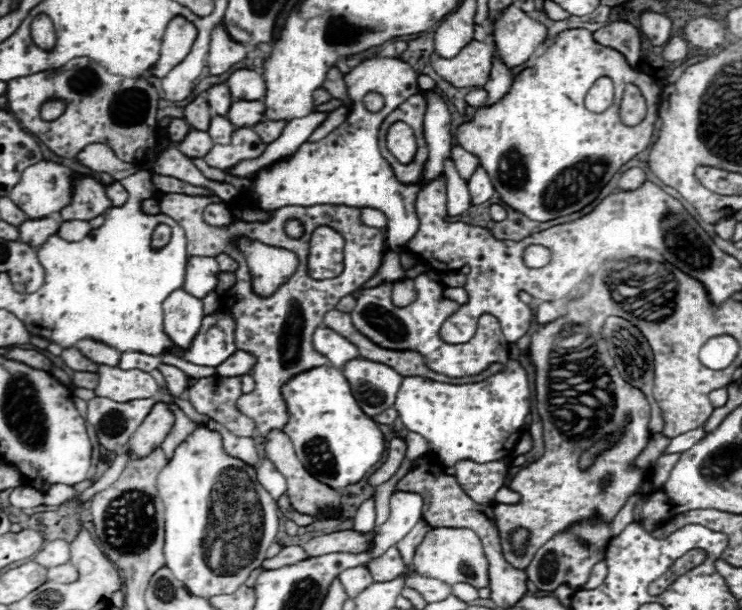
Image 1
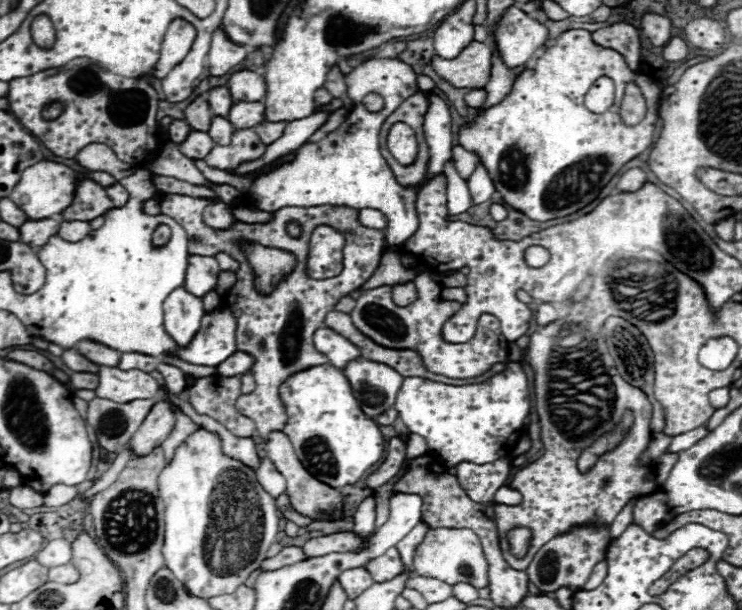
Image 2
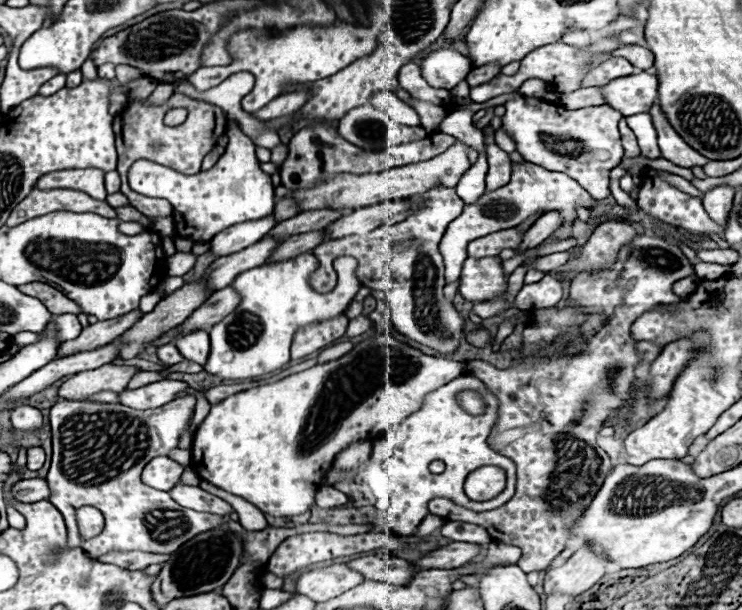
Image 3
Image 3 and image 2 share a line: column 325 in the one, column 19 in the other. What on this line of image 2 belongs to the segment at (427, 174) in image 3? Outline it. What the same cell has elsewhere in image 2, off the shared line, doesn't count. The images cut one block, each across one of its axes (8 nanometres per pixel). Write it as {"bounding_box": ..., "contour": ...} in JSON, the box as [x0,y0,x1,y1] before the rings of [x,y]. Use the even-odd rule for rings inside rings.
{"bounding_box":[8,160,118,220],"contour":[[[42,160],[42,162],[34,164],[34,168],[26,168],[26,172],[22,172],[22,180],[14,186],[14,192],[8,198],[18,208],[22,208],[30,220],[46,220],[46,218],[52,218],[54,214],[62,214],[62,210],[66,210],[72,204],[78,182],[86,180],[86,178],[94,180],[102,188],[110,188],[118,182],[108,172],[74,172],[72,168],[68,168],[64,164]]]}

